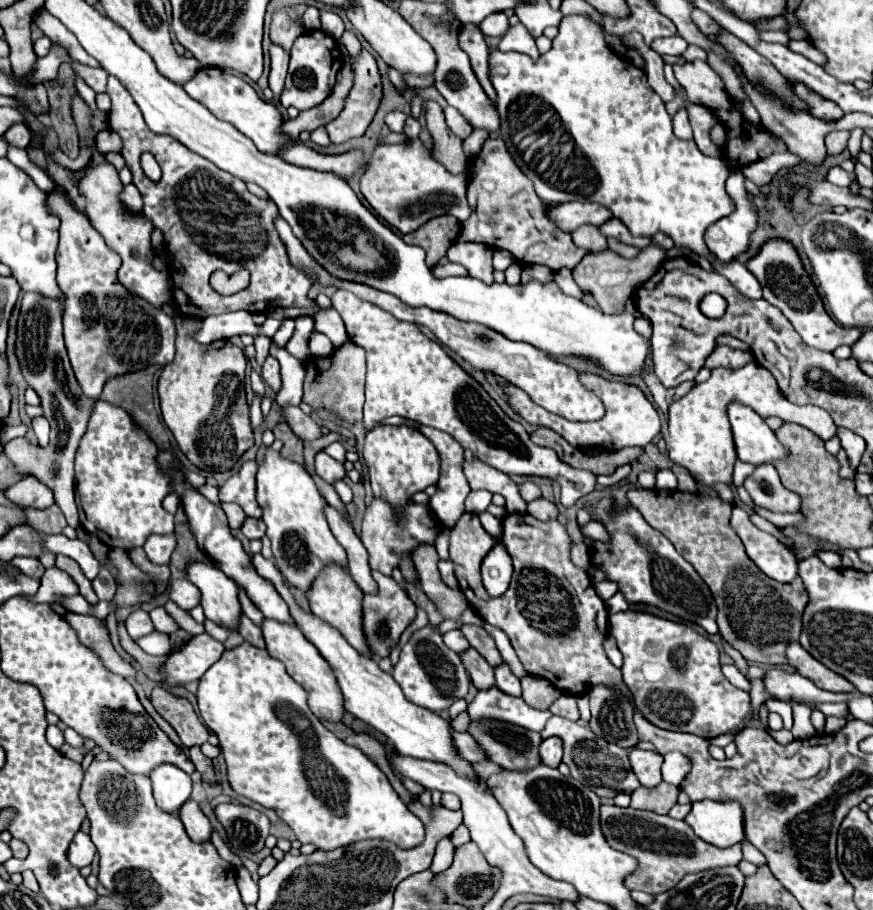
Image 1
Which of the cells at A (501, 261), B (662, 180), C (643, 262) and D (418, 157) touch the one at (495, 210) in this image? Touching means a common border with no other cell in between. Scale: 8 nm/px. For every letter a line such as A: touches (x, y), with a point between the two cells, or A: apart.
A: touches (507, 251)
B: touches (521, 170)
C: touches (580, 260)
D: touches (466, 199)

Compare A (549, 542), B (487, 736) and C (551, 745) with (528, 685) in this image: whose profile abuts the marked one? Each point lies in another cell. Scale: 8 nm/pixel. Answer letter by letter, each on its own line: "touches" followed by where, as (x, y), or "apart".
A: touches (547, 680)
B: apart
C: apart

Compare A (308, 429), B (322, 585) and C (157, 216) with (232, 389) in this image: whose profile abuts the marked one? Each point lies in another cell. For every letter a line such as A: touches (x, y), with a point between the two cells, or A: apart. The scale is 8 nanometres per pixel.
A: apart
B: apart
C: touches (190, 315)

